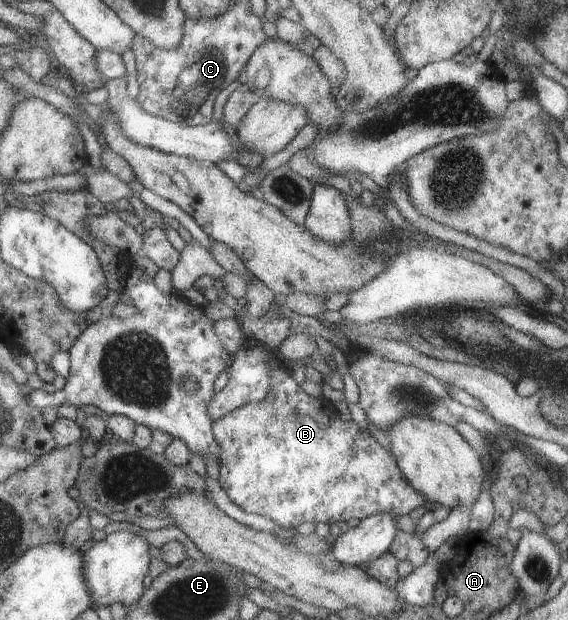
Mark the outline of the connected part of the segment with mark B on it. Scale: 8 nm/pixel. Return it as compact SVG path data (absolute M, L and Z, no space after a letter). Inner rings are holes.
M283 364L270 371L270 388L267 395L258 402L249 402L242 405L223 417L212 421L212 432L215 441L218 443L220 449L220 457L217 459L218 464L218 478L216 479L225 491L227 497L241 508L245 513L255 514L267 518L269 521L277 524L280 528L286 530L295 530L297 525L307 521L315 525L319 521L331 524L335 521L347 521L351 517L363 519L373 514L386 513L391 516L405 515L413 508L419 505L426 505L424 497L403 477L399 471L398 465L394 457L389 454L376 440L370 435L361 433L358 426L353 422L345 422L342 420L334 408L334 404L319 398L312 398L305 393L300 385L296 384L290 376L290 371Z

